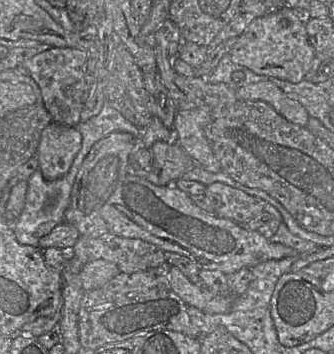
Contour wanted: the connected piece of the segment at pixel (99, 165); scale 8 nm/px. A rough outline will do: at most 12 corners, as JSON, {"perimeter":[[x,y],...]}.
{"perimeter":[[130,133],[96,142],[72,185],[64,221],[109,232],[100,210],[127,176]]}

